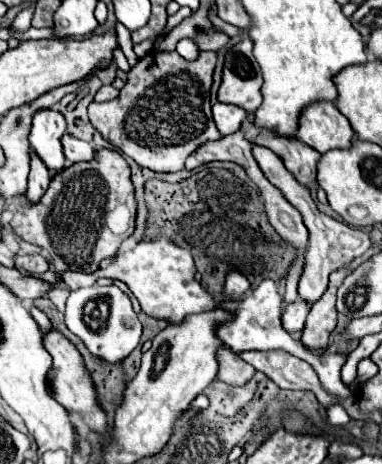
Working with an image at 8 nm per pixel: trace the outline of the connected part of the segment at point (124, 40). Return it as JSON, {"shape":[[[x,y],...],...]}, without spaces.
{"shape":[[[119,23],[115,31],[117,31],[117,37],[119,37],[119,47],[121,47],[121,51],[125,53],[129,65],[135,67],[139,59],[137,59],[137,55],[135,55],[135,51],[133,51],[133,41],[131,41],[131,33],[129,33],[129,29],[125,29],[125,27]]]}

